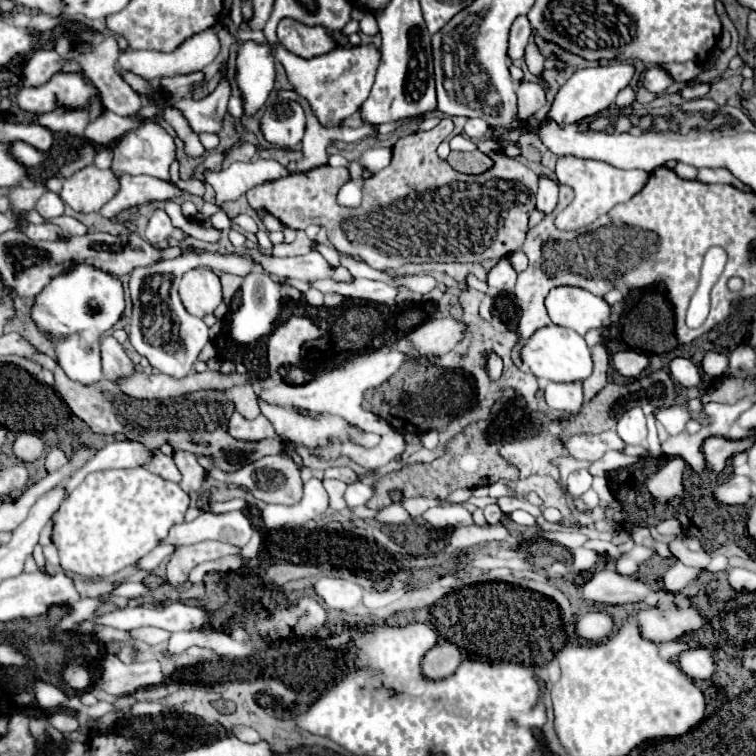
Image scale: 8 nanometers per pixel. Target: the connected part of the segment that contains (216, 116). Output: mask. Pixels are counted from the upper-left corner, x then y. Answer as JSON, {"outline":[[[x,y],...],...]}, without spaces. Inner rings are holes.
{"outline":[[[221,79],[219,87],[207,97],[207,99],[193,100],[192,98],[175,99],[171,101],[171,107],[181,111],[187,119],[193,133],[219,133],[221,121],[227,113],[227,99],[229,99],[231,87],[227,79]]]}

